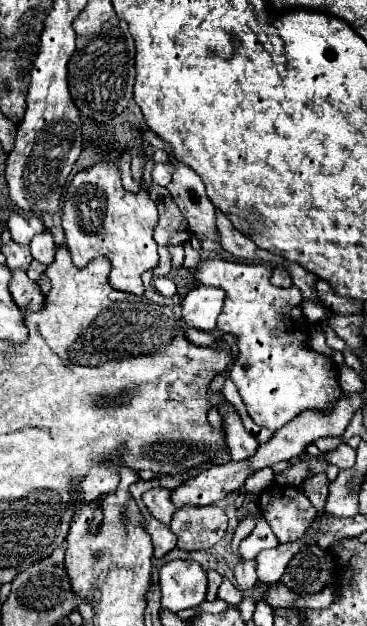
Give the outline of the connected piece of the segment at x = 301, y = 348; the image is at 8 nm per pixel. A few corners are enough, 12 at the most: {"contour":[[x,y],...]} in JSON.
{"contour":[[205,258],[237,336],[229,378],[255,424],[279,430],[341,398],[307,344],[299,288],[265,264]]}

